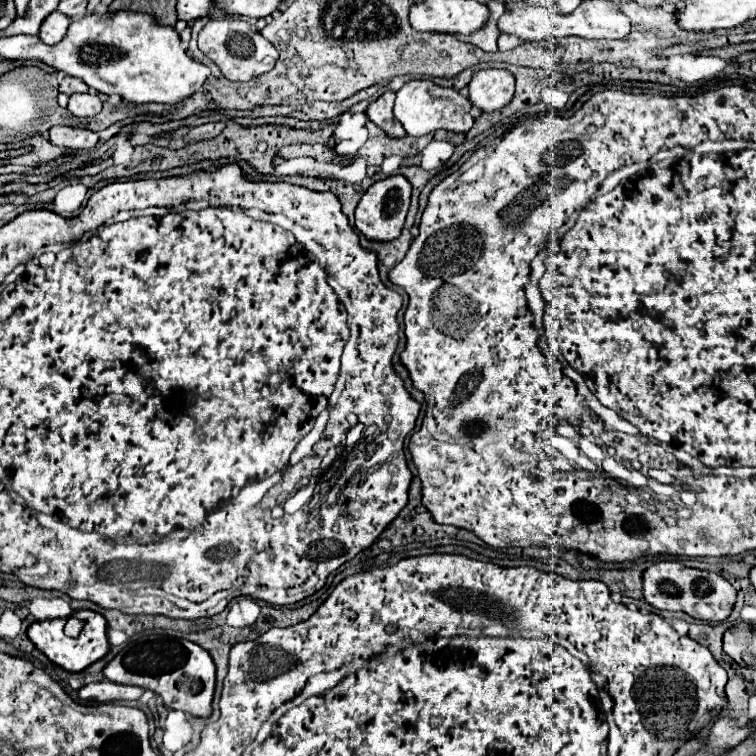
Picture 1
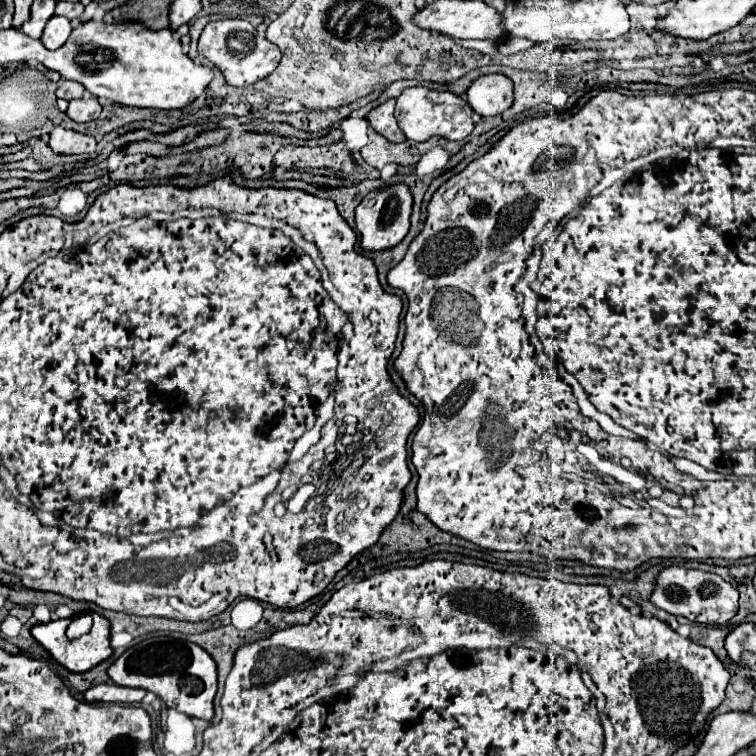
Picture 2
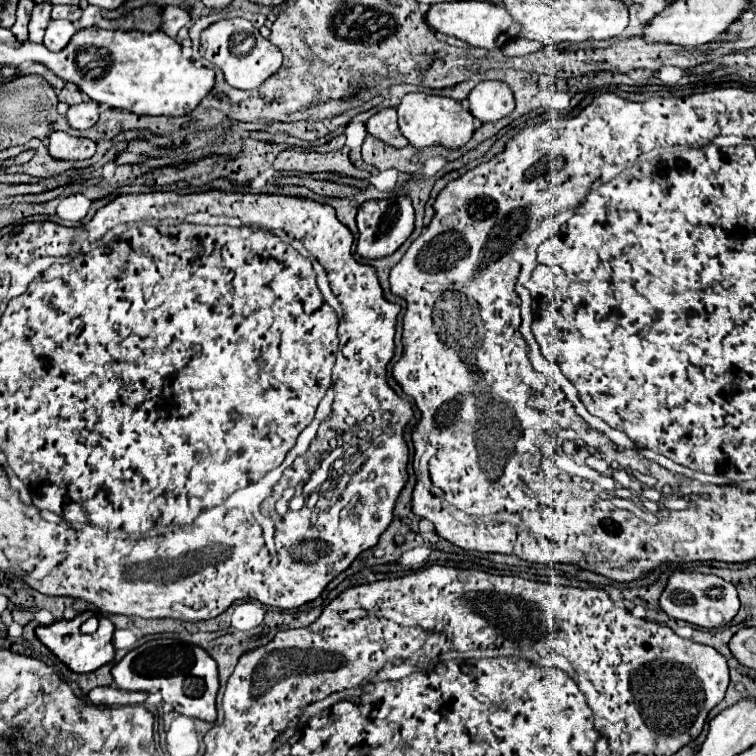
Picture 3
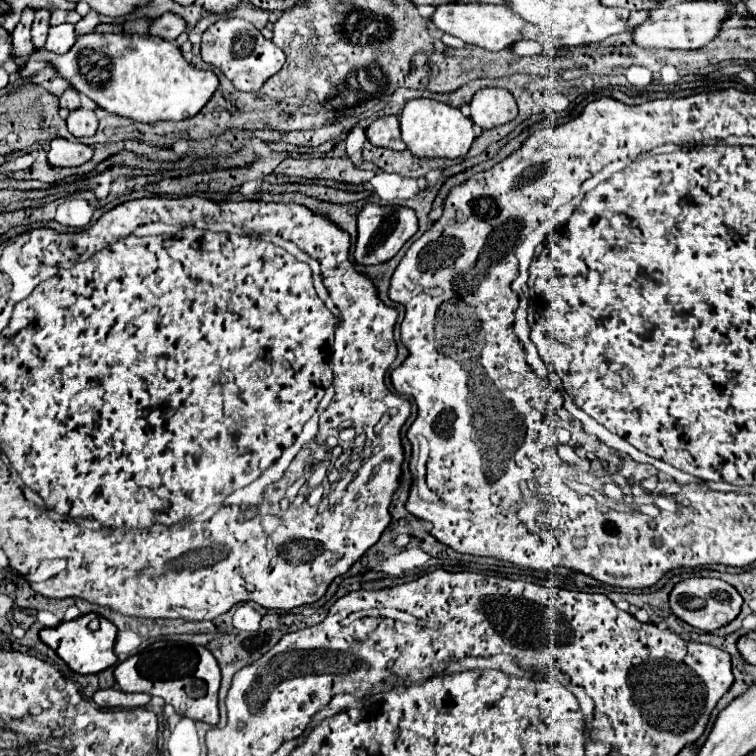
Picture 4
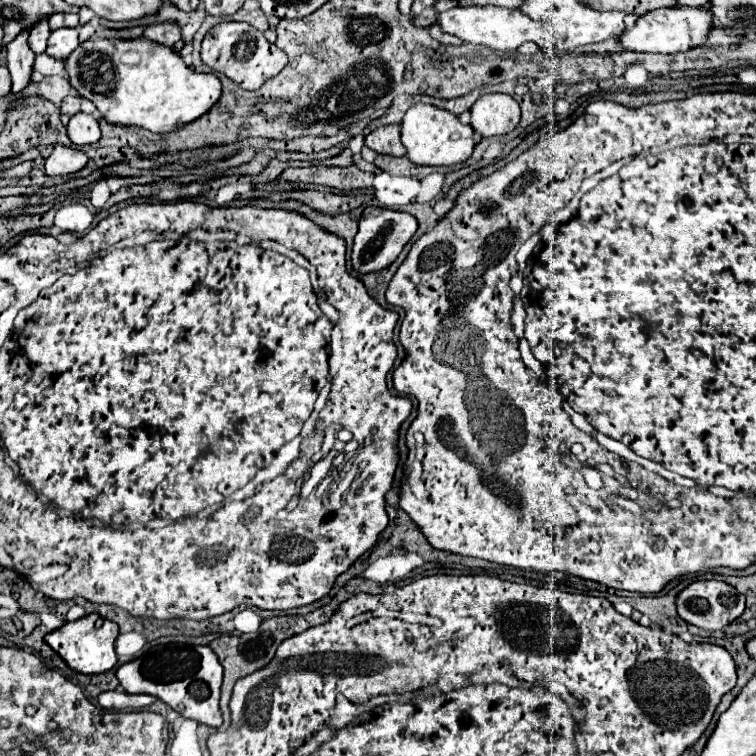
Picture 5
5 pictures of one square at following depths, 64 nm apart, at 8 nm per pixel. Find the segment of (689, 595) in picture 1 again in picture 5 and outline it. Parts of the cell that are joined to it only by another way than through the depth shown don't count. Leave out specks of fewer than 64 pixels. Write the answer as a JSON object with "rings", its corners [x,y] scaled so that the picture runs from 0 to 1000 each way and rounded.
{"rings":[[[921,767],[897,786],[897,812],[910,825],[918,825],[931,833],[955,833],[960,825],[979,817],[987,804],[987,788],[979,786],[971,775],[950,767]]]}

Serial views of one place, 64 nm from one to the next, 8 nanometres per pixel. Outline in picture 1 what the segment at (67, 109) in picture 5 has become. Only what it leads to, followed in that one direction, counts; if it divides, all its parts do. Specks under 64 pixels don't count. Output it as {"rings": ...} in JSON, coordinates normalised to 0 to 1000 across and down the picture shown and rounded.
{"rings":[[[85,101],[85,106],[79,108],[77,122],[95,127],[95,124],[108,124],[108,122],[116,122],[116,116],[114,116],[114,111],[111,111],[108,106],[95,103],[95,101]]]}

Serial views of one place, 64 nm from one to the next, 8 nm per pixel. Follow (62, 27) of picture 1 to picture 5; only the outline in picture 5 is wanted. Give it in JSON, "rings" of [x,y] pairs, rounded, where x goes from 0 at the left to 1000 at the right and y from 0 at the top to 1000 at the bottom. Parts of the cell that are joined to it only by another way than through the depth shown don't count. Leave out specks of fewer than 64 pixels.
{"rings":[[[79,37],[66,45],[61,71],[69,77],[90,77],[103,63],[103,40],[101,37]]]}

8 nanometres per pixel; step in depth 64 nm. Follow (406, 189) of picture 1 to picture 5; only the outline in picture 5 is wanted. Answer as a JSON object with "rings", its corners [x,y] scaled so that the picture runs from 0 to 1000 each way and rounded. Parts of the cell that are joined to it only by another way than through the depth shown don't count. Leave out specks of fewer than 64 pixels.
{"rings":[[[487,272],[476,288],[474,310],[468,312],[466,354],[474,362],[489,362],[489,360],[503,360],[513,354],[526,341],[526,336],[532,333],[532,328],[548,312],[550,304],[553,304],[553,294],[548,286],[537,280],[526,280],[526,278]]]}

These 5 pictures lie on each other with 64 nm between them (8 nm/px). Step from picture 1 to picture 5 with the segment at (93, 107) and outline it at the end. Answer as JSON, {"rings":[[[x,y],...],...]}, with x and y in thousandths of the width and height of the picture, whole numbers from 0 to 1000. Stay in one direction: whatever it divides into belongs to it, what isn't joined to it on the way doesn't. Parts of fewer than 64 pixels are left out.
{"rings":[[[101,151],[93,156],[90,164],[90,183],[101,193],[116,193],[127,190],[132,185],[132,169],[130,161],[119,151]]]}

